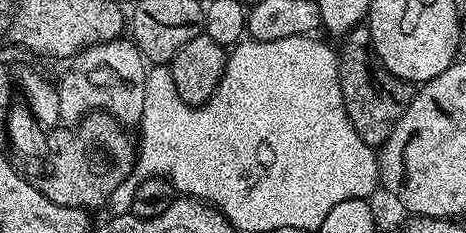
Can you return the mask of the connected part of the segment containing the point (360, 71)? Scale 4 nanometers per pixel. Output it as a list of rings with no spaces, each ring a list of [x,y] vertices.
[[[366,25],[355,27],[338,44],[339,80],[341,81],[341,97],[345,101],[345,109],[349,113],[349,121],[353,121],[353,129],[357,129],[357,137],[376,149],[383,146],[389,133],[395,128],[396,121],[405,113],[411,103],[412,84],[398,79],[375,55],[371,44],[371,31]]]

